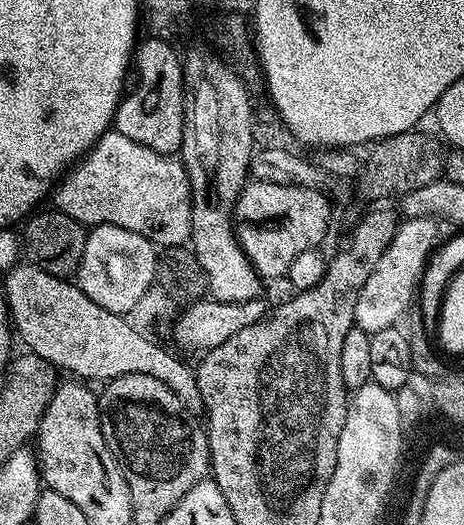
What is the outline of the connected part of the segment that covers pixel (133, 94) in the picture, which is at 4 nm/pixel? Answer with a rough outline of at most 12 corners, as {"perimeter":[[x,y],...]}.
{"perimeter":[[168,39],[135,48],[137,85],[112,127],[164,156],[181,151],[182,57]]}

